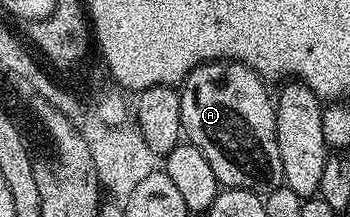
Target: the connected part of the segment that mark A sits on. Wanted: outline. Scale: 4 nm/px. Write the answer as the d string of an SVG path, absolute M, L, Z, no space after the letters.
M229 60L202 62L181 83L182 133L189 145L204 152L219 187L265 196L284 184L276 140L276 102L265 84L263 75L243 62Z

